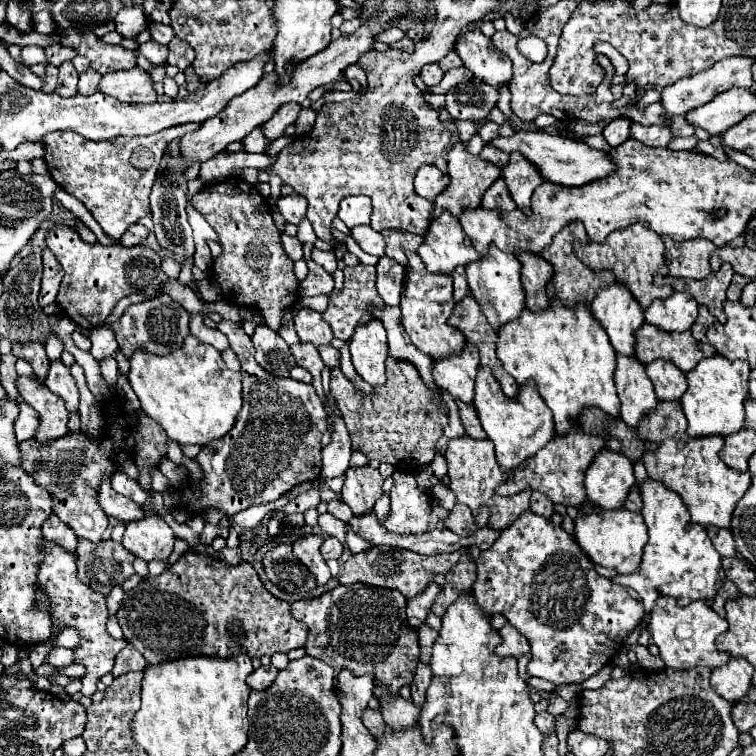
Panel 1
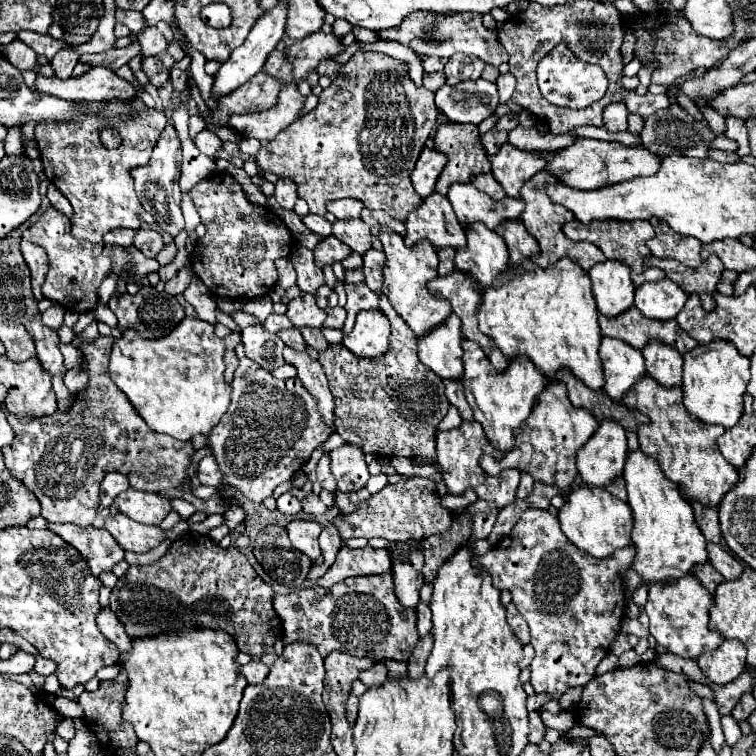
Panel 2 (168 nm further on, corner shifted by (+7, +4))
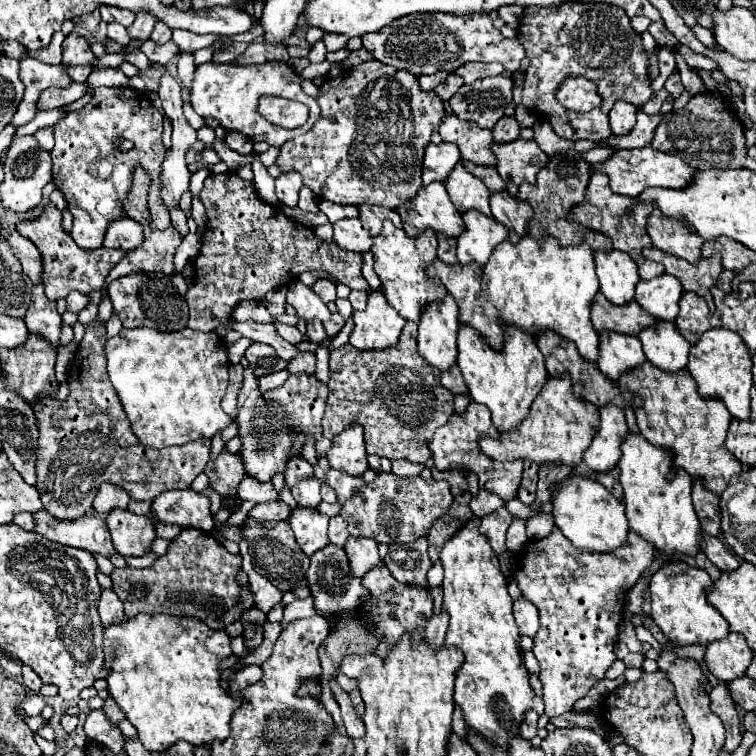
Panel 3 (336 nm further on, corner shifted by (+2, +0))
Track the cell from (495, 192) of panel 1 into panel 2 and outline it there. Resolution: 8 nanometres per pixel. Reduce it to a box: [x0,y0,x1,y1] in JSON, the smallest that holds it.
[471,173,507,201]

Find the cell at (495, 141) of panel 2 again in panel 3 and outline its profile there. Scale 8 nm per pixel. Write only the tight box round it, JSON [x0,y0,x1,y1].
[492,117,520,141]

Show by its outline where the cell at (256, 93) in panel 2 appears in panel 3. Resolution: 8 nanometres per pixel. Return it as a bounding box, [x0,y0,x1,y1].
[258,95,309,129]

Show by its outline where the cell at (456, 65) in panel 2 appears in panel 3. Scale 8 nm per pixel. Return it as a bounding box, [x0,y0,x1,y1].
[454,63,505,83]

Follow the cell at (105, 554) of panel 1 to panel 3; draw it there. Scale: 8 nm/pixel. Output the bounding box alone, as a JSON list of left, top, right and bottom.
[32,509,116,557]

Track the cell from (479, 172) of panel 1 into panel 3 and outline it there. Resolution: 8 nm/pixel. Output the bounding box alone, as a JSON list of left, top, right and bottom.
[438,115,496,167]

